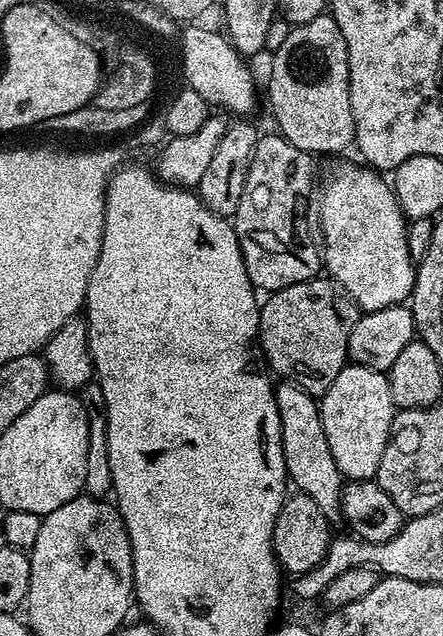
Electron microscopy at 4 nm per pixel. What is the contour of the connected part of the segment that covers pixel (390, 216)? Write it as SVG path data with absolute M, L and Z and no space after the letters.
M334 163L326 171L326 188L322 191L322 247L324 252L324 271L329 278L333 279L363 312L379 311L380 309L388 309L405 304L410 296L414 293L414 273L416 270L416 260L408 253L408 237L406 229L408 226L408 218L402 211L401 205L398 204L397 195L393 186L389 182L386 183L381 174L375 171L369 165L358 163Z

